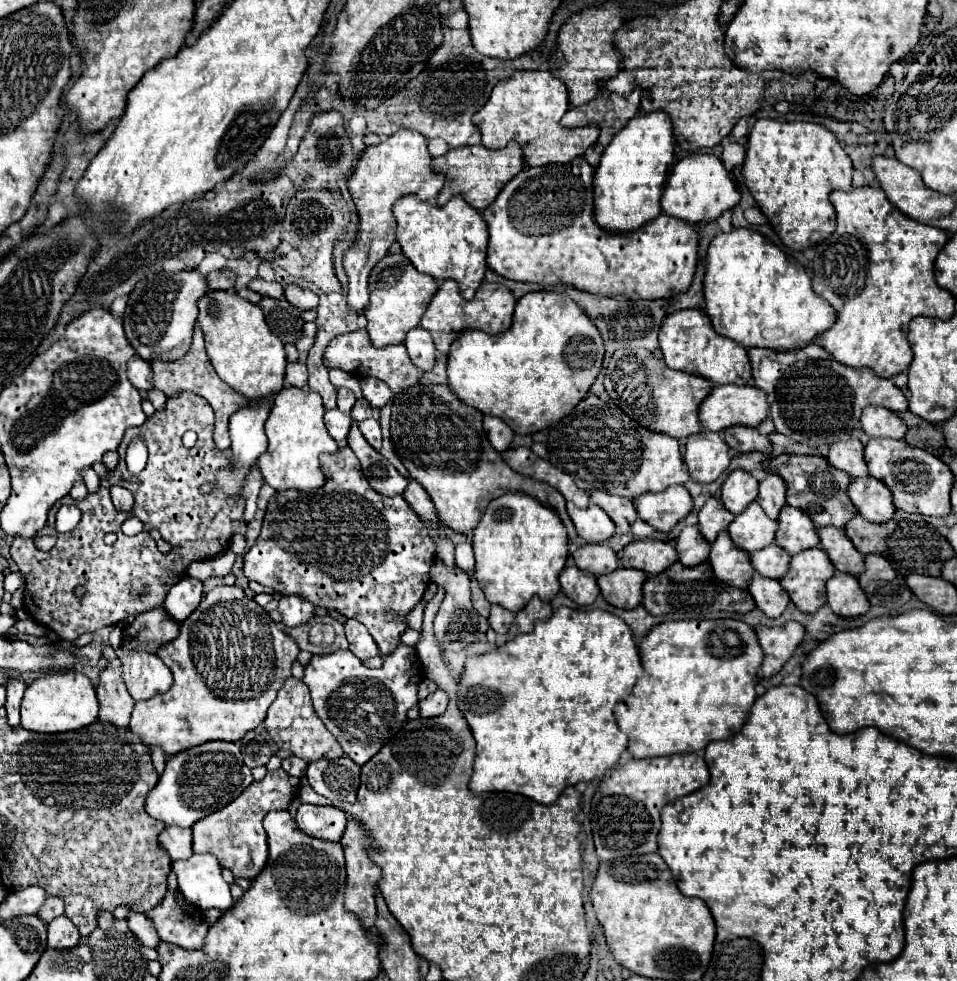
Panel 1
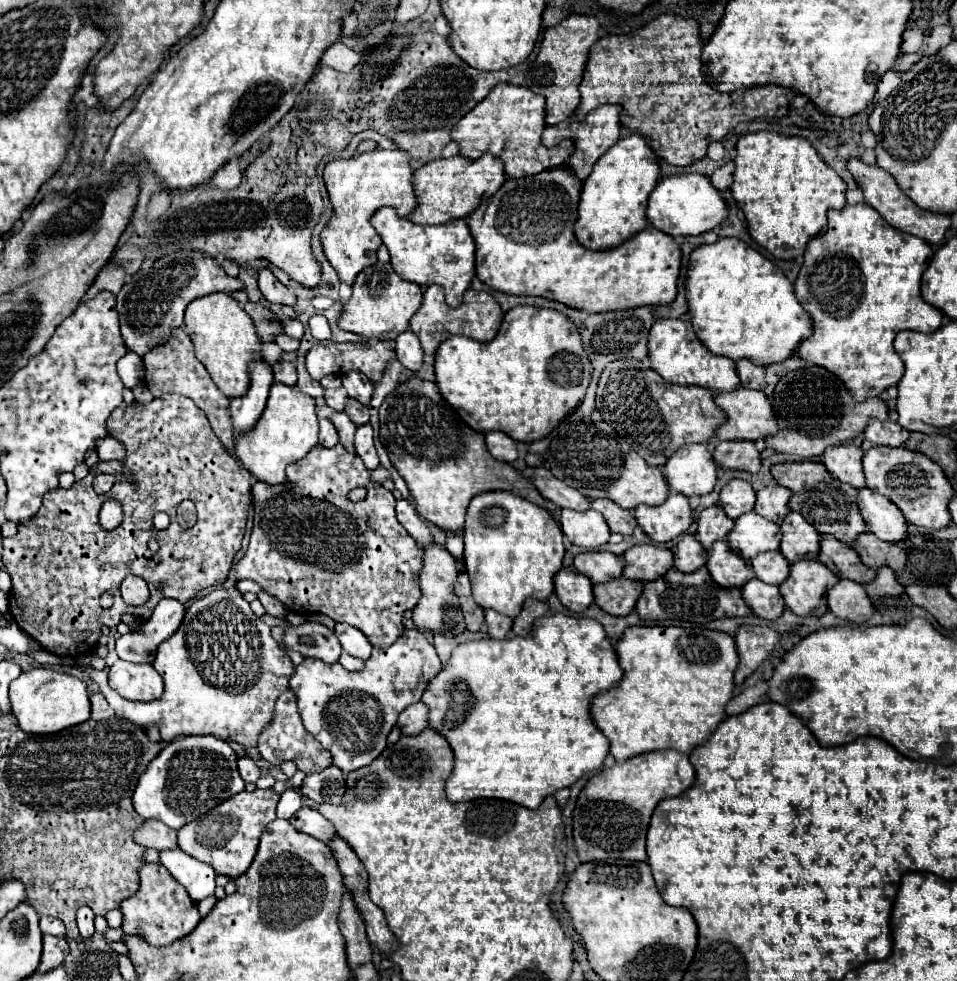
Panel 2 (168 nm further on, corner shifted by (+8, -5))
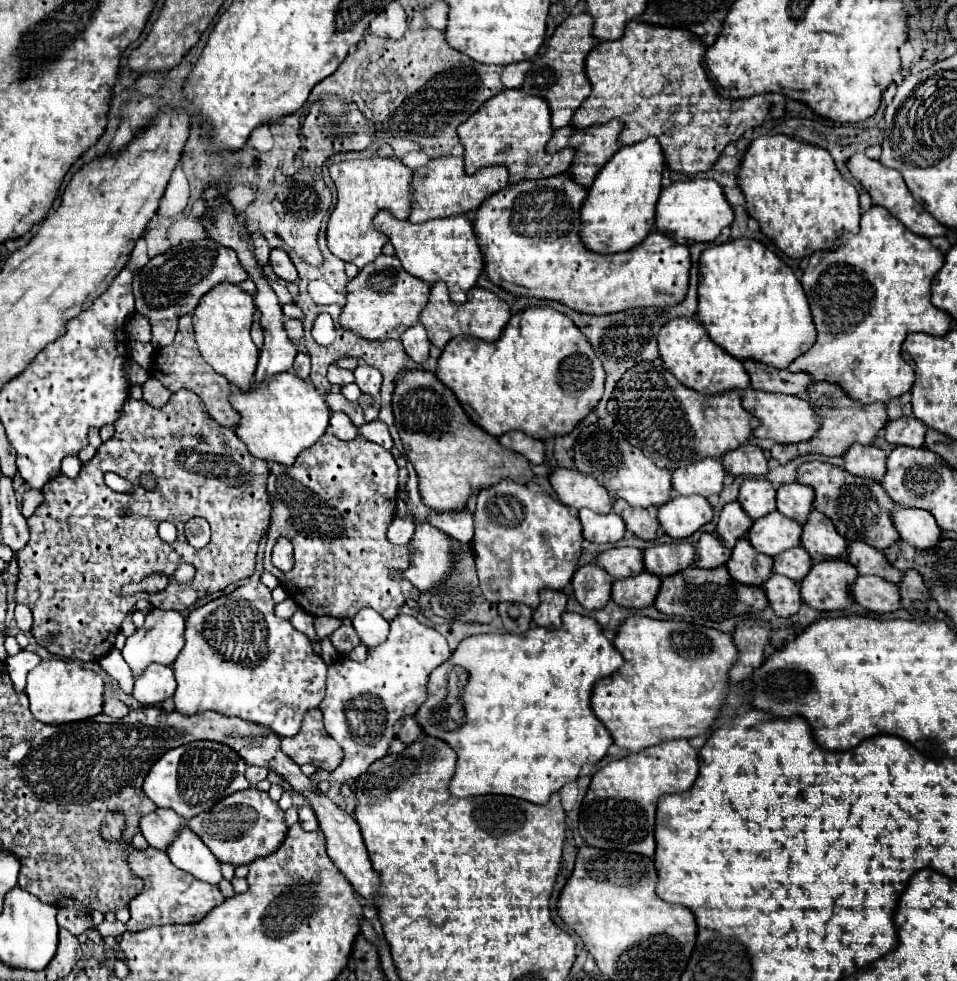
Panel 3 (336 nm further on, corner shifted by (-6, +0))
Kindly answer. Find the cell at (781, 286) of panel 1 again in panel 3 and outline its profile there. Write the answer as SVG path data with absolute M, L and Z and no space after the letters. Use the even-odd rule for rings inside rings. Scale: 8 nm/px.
M746 237L710 245L702 251L698 283L698 319L706 327L710 339L740 361L754 359L774 367L788 367L816 341L816 325L810 313L810 303L794 271L766 245Z

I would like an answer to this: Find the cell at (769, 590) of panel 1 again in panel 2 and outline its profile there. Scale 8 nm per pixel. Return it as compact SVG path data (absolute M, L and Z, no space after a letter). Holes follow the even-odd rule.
M752 578L742 586L742 594L752 612L764 620L776 620L784 612L784 600L778 586L770 586L758 578Z

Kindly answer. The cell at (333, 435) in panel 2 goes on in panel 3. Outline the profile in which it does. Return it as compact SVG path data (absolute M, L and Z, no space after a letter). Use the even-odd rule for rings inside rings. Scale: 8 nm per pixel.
M332 413L330 417L330 433L336 435L342 441L350 441L358 435L358 429L354 429L350 417L346 417L346 413Z

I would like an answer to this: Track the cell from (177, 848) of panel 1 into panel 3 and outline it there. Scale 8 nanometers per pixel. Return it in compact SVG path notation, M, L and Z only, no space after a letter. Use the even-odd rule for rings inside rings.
M156 809L140 821L140 831L146 837L148 845L160 851L166 851L184 827L186 821L170 809Z

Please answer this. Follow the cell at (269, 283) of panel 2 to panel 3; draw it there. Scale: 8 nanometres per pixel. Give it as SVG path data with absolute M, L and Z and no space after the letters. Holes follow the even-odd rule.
M274 249L270 253L270 265L272 265L272 271L286 283L298 283L298 273L290 261L290 257L282 251L282 249Z

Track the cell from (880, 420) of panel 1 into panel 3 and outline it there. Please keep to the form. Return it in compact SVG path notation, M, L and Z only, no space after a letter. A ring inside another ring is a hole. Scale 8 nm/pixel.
M900 417L890 421L884 427L884 439L894 445L908 445L908 447L922 447L924 445L926 425L916 417Z

